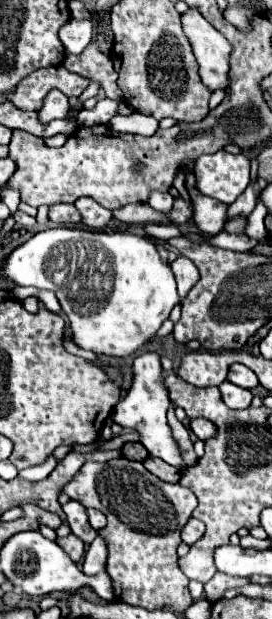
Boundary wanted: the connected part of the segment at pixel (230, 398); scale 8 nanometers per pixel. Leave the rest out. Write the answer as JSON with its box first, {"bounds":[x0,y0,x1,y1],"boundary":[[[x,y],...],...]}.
{"bounds":[219,381,253,409],"boundary":[[[223,381],[223,383],[219,385],[219,391],[221,391],[223,401],[225,401],[227,407],[231,407],[231,409],[247,409],[247,407],[251,405],[251,399],[253,399],[251,391],[241,389],[241,387],[237,387],[237,385],[229,383],[229,381]]]}

